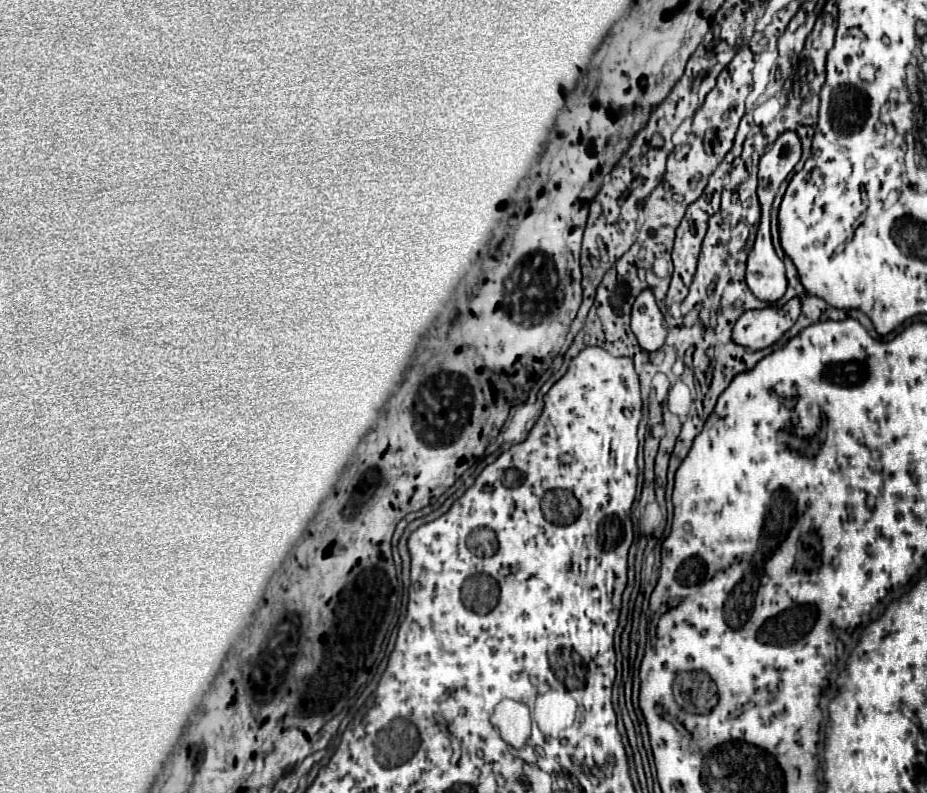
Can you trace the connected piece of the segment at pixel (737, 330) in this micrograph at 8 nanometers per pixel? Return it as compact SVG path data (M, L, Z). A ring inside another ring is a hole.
M792 298L782 307L768 305L763 309L745 311L733 327L733 343L761 351L789 331L801 314L801 301Z

